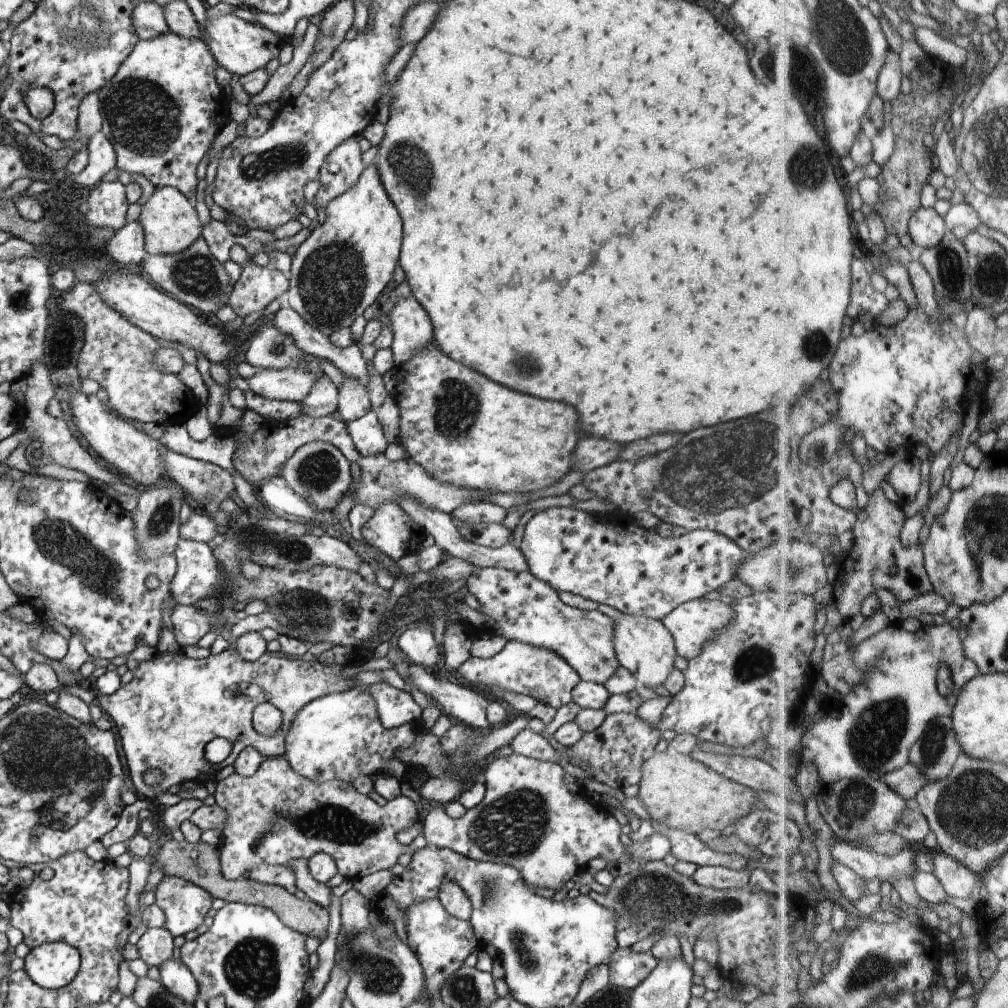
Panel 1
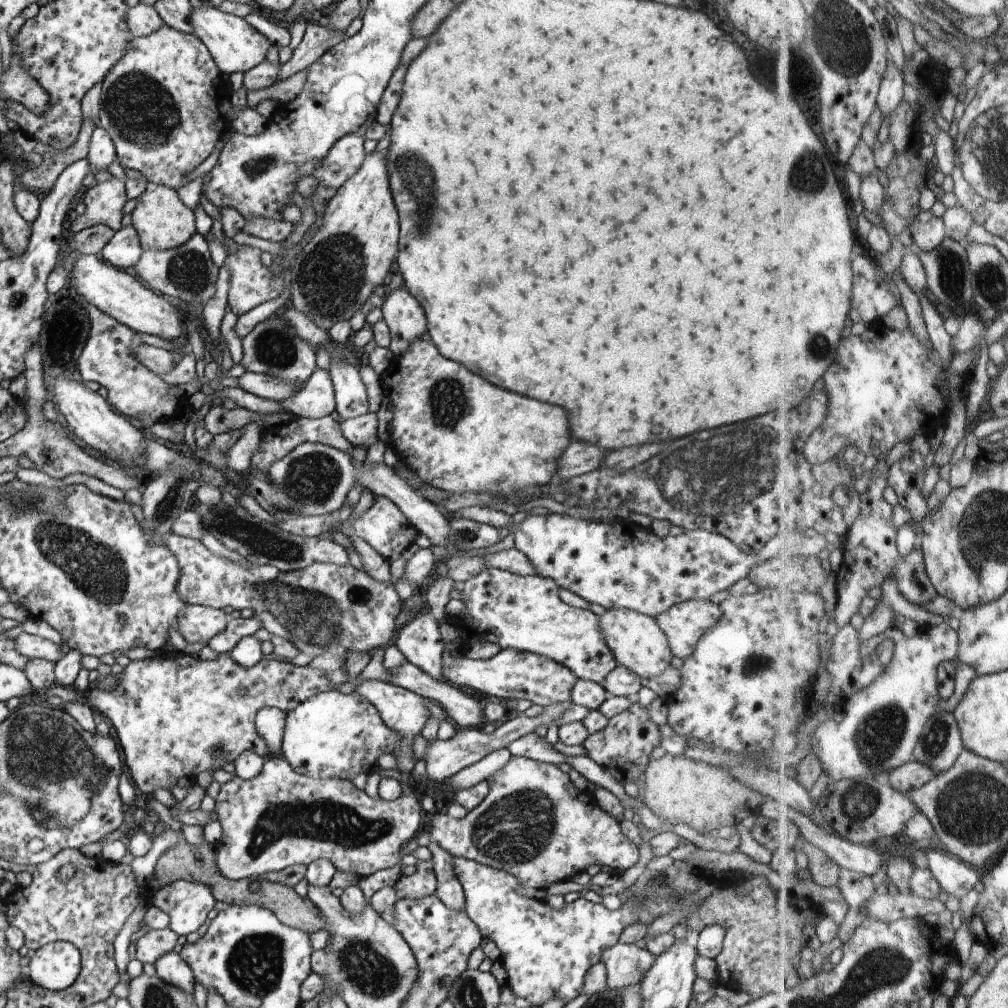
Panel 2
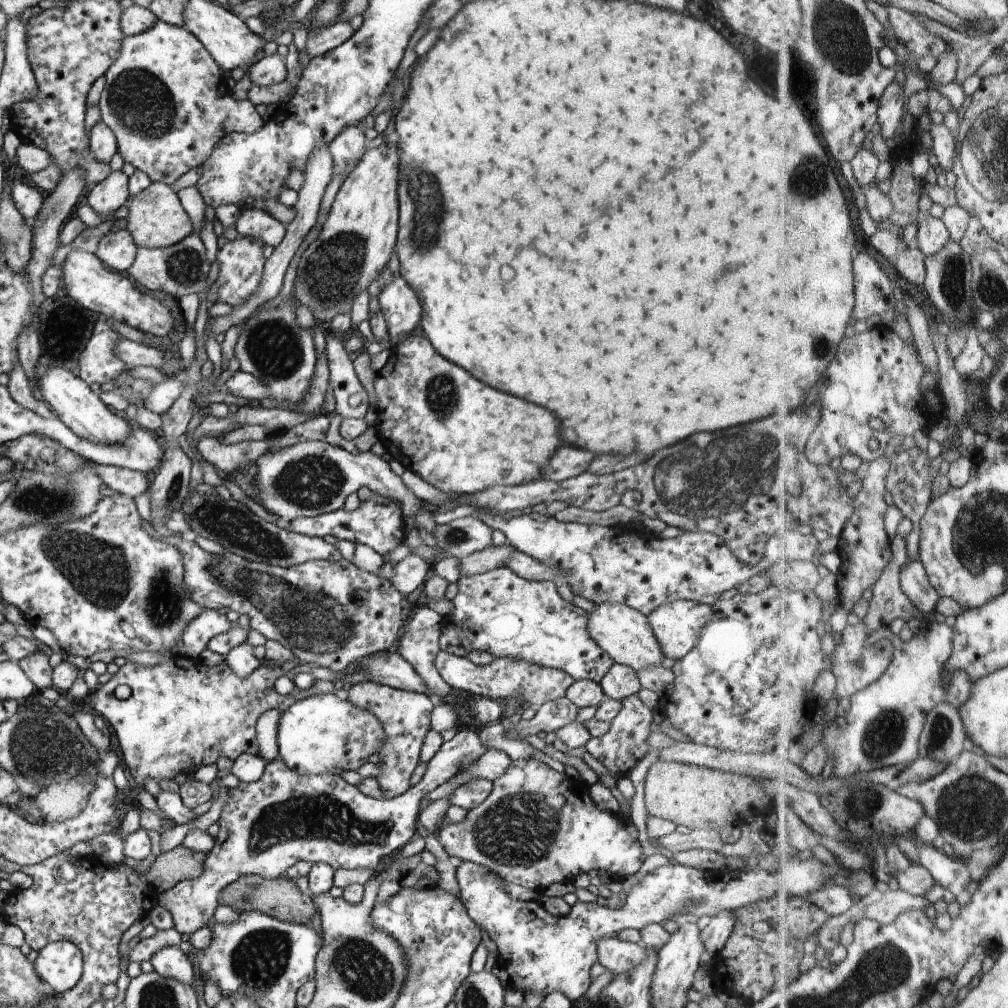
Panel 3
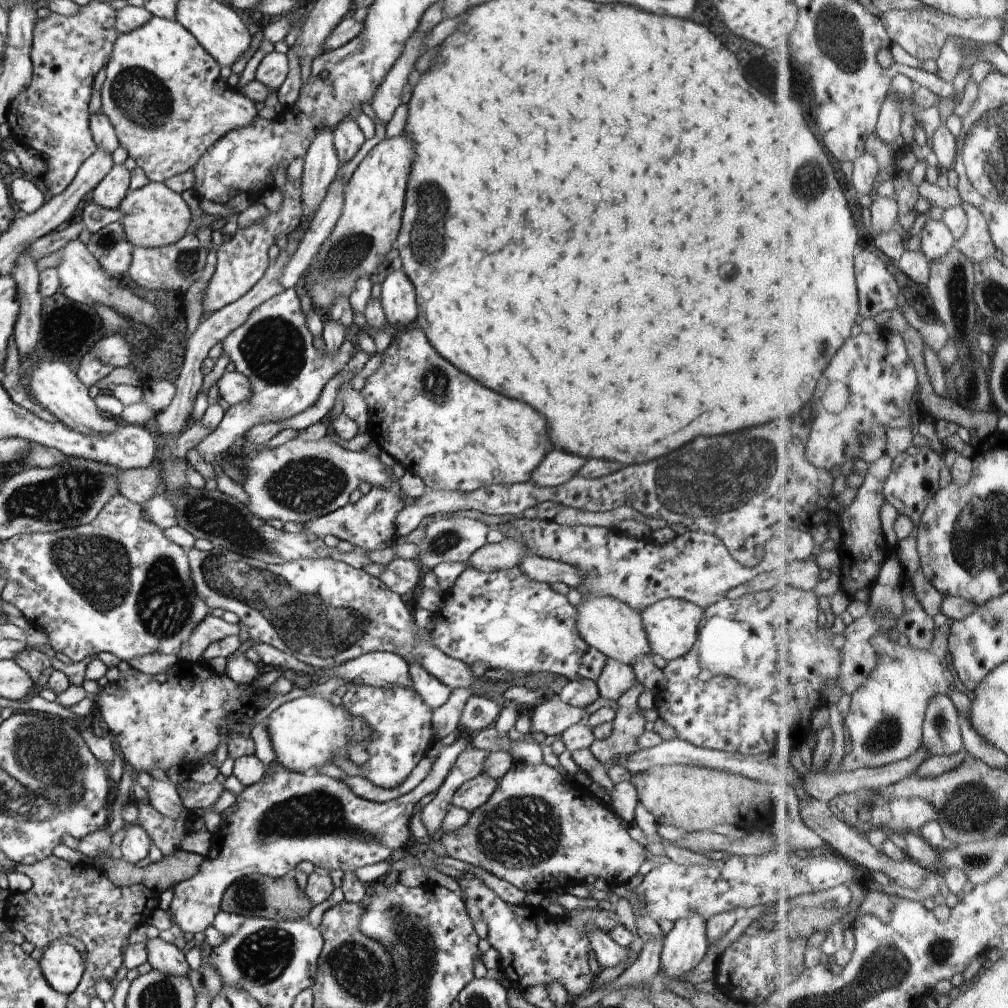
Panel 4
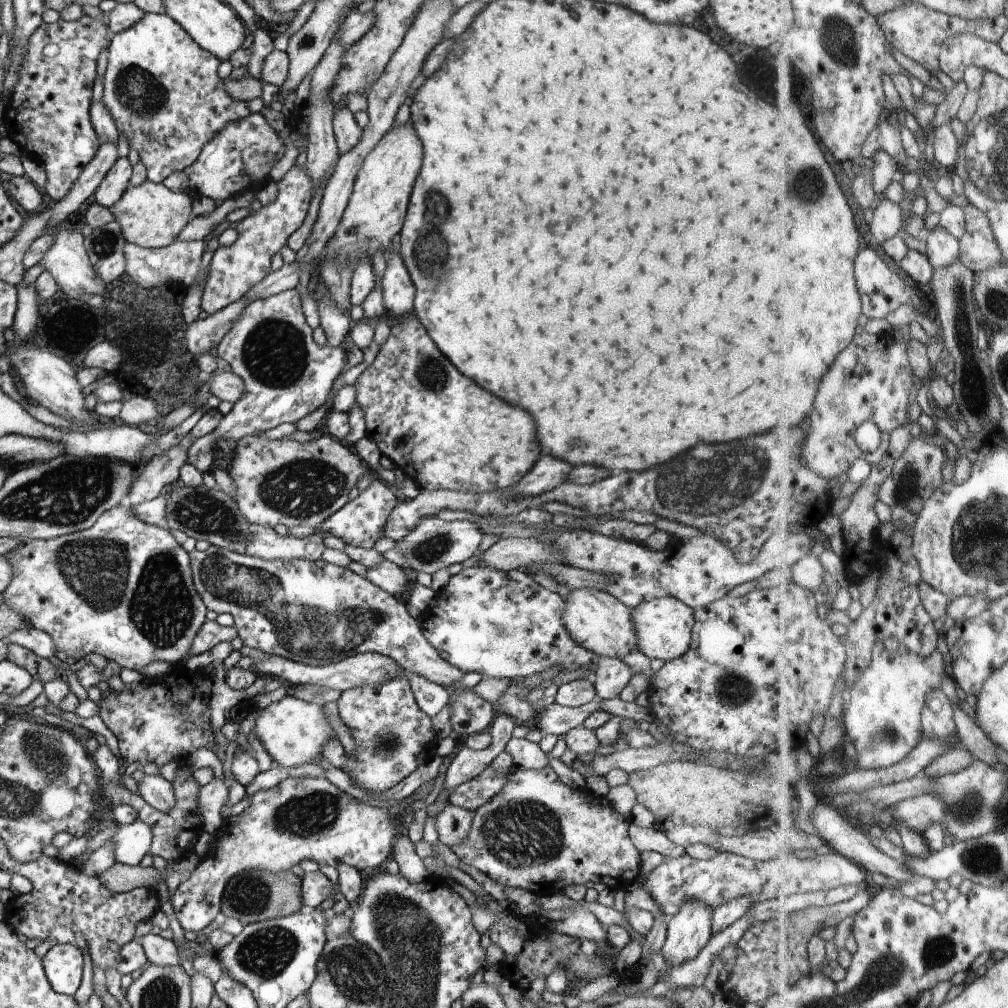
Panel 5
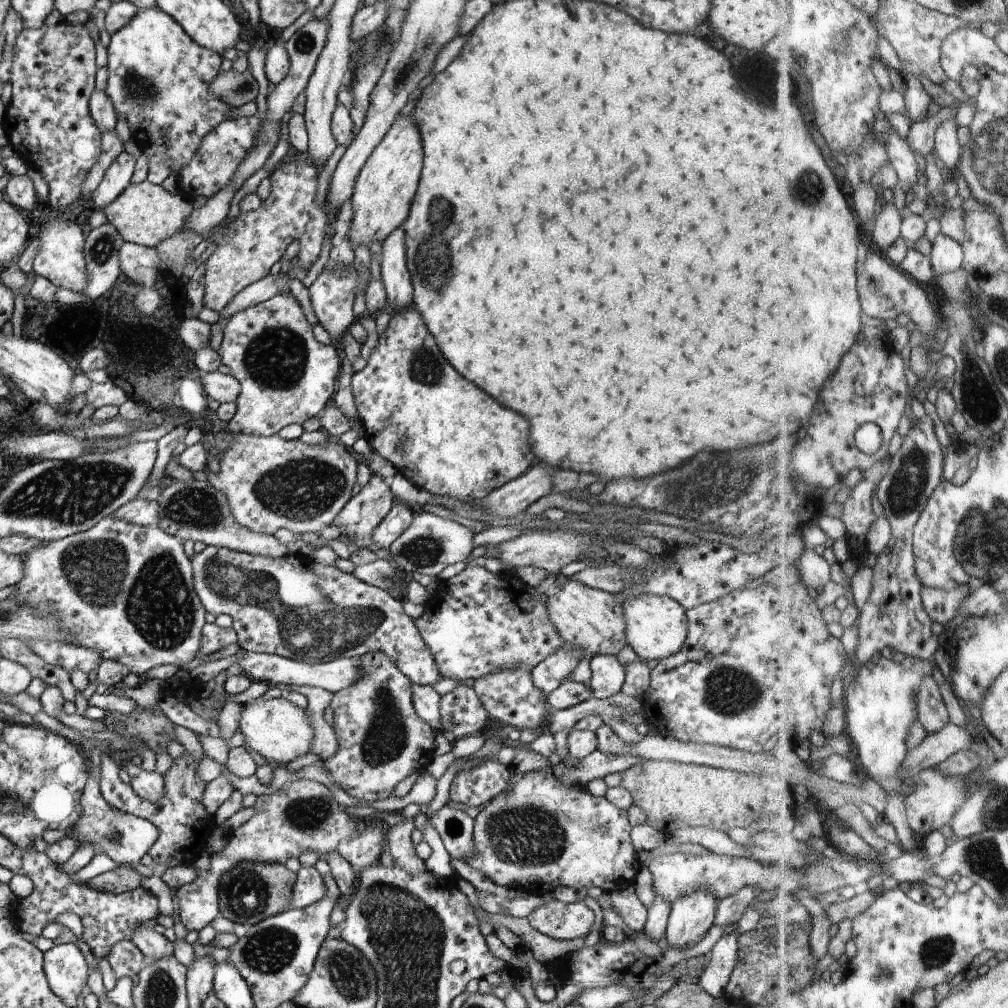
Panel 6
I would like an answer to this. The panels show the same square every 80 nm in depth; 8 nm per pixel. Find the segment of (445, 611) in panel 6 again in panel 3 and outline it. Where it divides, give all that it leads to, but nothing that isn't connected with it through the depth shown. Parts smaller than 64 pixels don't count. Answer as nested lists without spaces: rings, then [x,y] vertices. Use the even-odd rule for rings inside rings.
[[[504,566],[460,578],[459,592],[452,600],[456,608],[449,615],[449,623],[442,623],[441,627],[439,645],[442,652],[466,657],[473,650],[481,650],[490,652],[495,658],[524,659],[529,663],[566,671],[574,680],[590,679],[599,683],[613,665],[613,658],[590,636],[588,612],[562,599],[558,594],[557,585],[556,581],[525,579]]]

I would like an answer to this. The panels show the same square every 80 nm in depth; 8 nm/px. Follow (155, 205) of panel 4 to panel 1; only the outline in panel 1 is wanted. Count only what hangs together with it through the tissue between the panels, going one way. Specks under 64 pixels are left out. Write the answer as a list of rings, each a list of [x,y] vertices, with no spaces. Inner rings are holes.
[[[162,187],[153,192],[152,197],[142,207],[139,216],[145,232],[147,255],[176,254],[190,248],[202,235],[202,222],[194,209],[194,204],[177,188]]]

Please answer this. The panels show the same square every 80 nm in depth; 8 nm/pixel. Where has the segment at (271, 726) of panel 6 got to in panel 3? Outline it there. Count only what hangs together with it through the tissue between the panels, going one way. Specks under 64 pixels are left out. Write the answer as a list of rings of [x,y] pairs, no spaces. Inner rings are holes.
[[[327,693],[310,695],[299,700],[282,712],[278,731],[279,758],[288,768],[301,775],[336,775],[342,770],[358,770],[366,763],[366,758],[379,750],[387,742],[387,736],[382,723],[376,715],[368,709],[352,704],[348,698],[344,699],[338,694]]]

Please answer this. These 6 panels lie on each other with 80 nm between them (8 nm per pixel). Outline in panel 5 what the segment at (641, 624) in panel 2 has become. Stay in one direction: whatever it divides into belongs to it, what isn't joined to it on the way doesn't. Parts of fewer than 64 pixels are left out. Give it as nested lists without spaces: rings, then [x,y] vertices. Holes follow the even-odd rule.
[[[571,589],[564,599],[564,612],[562,612],[562,624],[568,636],[590,652],[599,657],[617,657],[624,660],[632,650],[637,650],[636,632],[632,622],[632,611],[628,606],[619,602],[612,594],[594,589]]]

